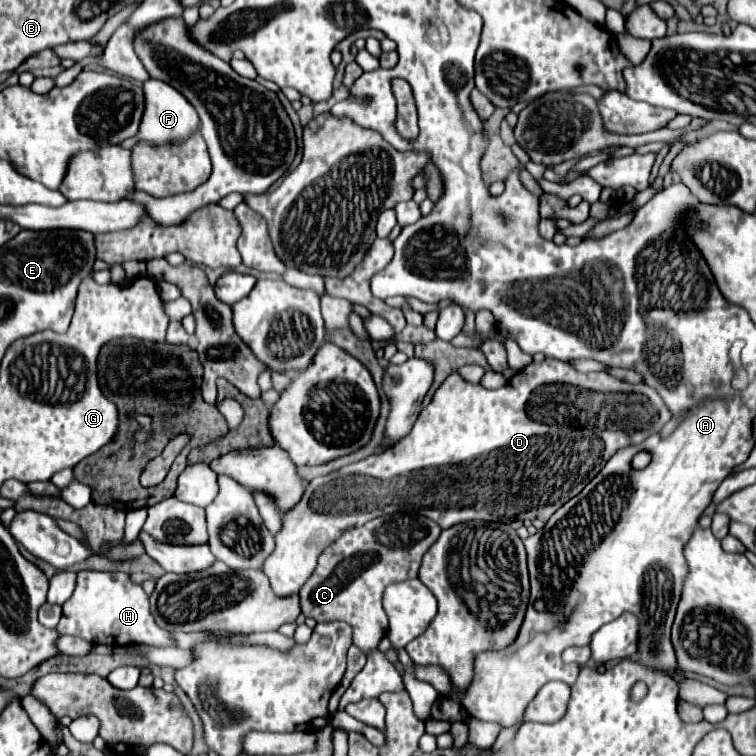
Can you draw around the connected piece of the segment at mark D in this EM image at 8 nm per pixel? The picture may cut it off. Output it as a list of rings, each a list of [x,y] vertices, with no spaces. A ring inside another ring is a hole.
[[[547,357],[541,363],[529,363],[517,371],[507,385],[493,391],[467,383],[459,373],[451,373],[435,391],[433,401],[419,413],[411,433],[401,443],[307,483],[299,505],[283,513],[281,531],[275,535],[275,551],[267,557],[263,573],[269,577],[277,595],[287,597],[299,593],[299,587],[311,577],[317,557],[327,545],[337,541],[335,531],[361,527],[383,513],[415,511],[433,519],[441,529],[475,519],[503,523],[523,521],[533,509],[543,511],[543,519],[547,519],[575,497],[603,469],[615,451],[643,443],[645,437],[659,433],[669,419],[671,411],[659,393],[645,383],[631,385],[609,373],[579,373],[559,359]]]

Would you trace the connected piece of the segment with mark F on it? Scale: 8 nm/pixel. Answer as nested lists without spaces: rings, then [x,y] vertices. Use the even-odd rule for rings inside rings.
[[[147,79],[143,83],[143,93],[145,93],[145,113],[143,113],[141,129],[133,139],[123,141],[125,149],[131,149],[139,139],[145,139],[151,143],[177,143],[187,139],[193,131],[199,129],[199,117],[193,105],[175,87],[157,79]]]

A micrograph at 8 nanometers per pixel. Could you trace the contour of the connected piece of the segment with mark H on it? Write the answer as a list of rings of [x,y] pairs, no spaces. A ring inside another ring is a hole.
[[[79,571],[77,585],[69,601],[63,603],[63,617],[57,625],[61,635],[77,635],[93,645],[105,643],[125,647],[133,643],[147,643],[157,647],[173,647],[169,631],[163,631],[149,611],[149,595],[139,583],[133,583],[127,573]]]

